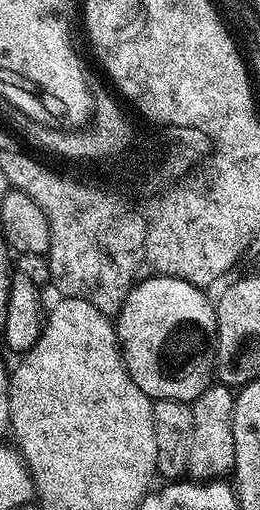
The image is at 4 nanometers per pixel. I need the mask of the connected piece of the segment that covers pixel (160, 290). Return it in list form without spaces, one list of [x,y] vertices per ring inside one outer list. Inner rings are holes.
[[[151,277],[139,281],[128,293],[124,305],[115,318],[116,335],[120,338],[120,352],[124,354],[124,366],[130,379],[157,401],[196,401],[202,391],[213,384],[212,373],[216,368],[216,306],[203,288],[191,285],[177,277]]]

